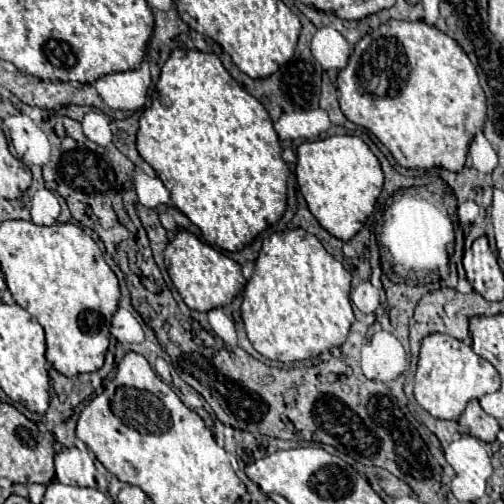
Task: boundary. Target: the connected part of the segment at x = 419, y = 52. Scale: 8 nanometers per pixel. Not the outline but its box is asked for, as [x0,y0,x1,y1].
[338,20,488,172]

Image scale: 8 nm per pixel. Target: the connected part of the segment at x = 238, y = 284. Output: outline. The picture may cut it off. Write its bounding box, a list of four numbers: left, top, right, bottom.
[164,230,246,312]

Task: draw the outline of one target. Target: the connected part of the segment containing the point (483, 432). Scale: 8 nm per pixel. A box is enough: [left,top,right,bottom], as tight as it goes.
[458,400,500,442]

